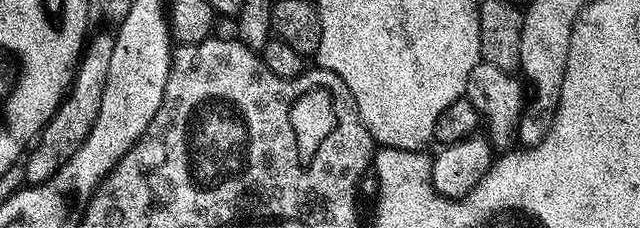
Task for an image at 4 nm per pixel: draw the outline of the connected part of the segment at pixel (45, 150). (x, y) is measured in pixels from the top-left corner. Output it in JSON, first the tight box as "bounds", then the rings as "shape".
{"bounds":[23,35,114,185],"shape":[[[111,35],[100,36],[85,47],[68,95],[23,161],[24,176],[28,179],[25,181],[29,185],[46,183],[86,142],[102,106],[102,90],[106,86],[106,74],[110,74],[110,54],[113,50],[114,39]]]}

